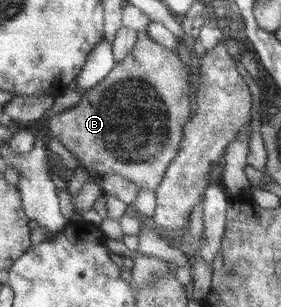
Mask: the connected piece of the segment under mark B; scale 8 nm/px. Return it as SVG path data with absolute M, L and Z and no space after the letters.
M148 31L138 32L138 42L133 53L125 61L119 62L105 81L87 92L81 103L51 118L46 115L39 120L43 126L48 126L46 143L55 136L79 160L79 164L99 173L103 178L116 174L137 183L140 190L157 191L182 150L186 124L191 116L189 71L192 69L194 66L183 64L179 52L159 45Z

